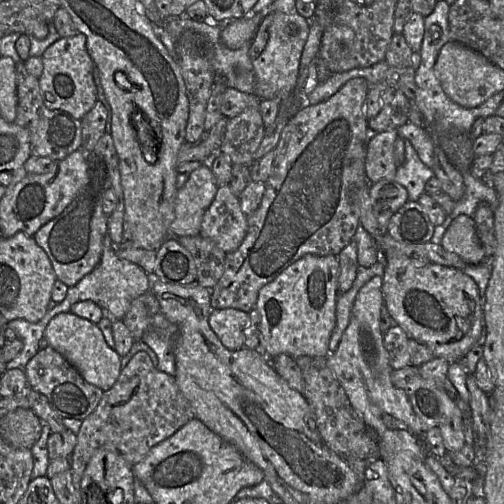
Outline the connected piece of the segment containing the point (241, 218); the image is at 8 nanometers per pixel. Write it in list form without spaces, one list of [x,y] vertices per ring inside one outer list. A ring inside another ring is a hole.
[[[229,185],[218,187],[211,205],[205,211],[200,235],[210,238],[225,253],[234,252],[247,231],[247,218]]]

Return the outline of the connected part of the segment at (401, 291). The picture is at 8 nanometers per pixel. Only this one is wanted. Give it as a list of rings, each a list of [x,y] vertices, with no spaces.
[[[406,255],[384,258],[385,272],[382,286],[384,304],[395,323],[403,328],[410,339],[429,347],[434,357],[444,358],[449,363],[463,359],[478,341],[483,329],[483,300],[474,280],[454,267],[435,263],[418,267],[414,259]]]

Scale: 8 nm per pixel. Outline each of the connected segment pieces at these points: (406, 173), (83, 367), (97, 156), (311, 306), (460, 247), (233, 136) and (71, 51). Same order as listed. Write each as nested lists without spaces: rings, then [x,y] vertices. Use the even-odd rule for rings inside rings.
[[[405,139],[405,161],[397,167],[394,180],[406,188],[408,200],[417,202],[432,177],[434,171],[421,161],[411,142]]]
[[[71,312],[54,316],[47,324],[43,339],[48,346],[61,354],[88,383],[97,386],[103,392],[109,390],[117,381],[121,368],[121,358],[111,349],[96,324],[80,318]]]
[[[105,133],[93,150],[86,152],[85,184],[61,214],[44,224],[34,239],[47,254],[56,279],[67,287],[75,286],[85,275],[92,272],[100,263],[104,241],[108,232],[108,217],[103,213],[103,195],[112,186],[111,174],[118,167],[118,157],[110,134]]]
[[[309,254],[288,266],[259,290],[255,308],[261,316],[261,332],[268,358],[279,354],[287,354],[294,359],[329,355],[329,341],[336,326],[338,275],[337,256]]]
[[[460,214],[451,222],[440,244],[469,265],[479,265],[486,260],[474,221],[465,214]]]
[[[249,107],[239,115],[229,118],[219,151],[229,156],[234,164],[248,167],[255,162],[254,153],[265,134],[259,108]]]
[[[77,33],[72,37],[60,37],[41,58],[43,72],[38,79],[44,105],[50,110],[63,110],[81,120],[98,100],[93,79],[94,63],[87,51],[85,35]]]

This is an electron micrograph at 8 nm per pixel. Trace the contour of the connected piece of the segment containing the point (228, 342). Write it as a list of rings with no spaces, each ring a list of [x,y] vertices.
[[[214,309],[209,316],[209,325],[227,349],[237,351],[245,345],[244,330],[249,320],[249,313],[238,309]]]

